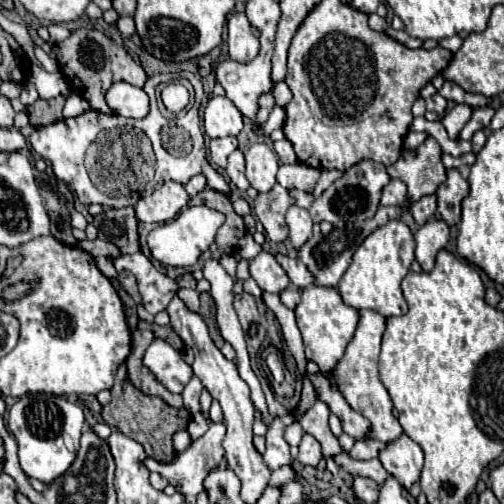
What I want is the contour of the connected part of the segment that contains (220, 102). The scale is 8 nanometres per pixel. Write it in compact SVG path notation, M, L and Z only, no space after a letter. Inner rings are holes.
M211 97L203 111L203 119L209 137L239 135L243 129L243 115L227 97Z

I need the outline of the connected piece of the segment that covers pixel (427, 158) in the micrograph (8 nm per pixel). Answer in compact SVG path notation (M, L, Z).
M429 137L419 149L405 151L397 163L387 167L391 177L403 179L403 183L407 183L411 203L423 195L433 195L439 183L443 183L445 167L441 163L441 153L443 151L439 143Z

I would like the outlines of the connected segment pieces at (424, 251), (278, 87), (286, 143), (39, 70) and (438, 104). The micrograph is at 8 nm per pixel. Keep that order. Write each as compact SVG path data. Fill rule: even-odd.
M429 219L425 225L417 227L413 233L415 237L415 259L425 271L431 271L435 265L435 255L443 249L449 241L449 227L441 219Z
M277 81L273 87L273 95L275 95L275 103L279 107L285 107L291 101L291 89L287 87L285 81Z
M289 139L275 141L275 143L273 143L273 147L275 147L275 151L277 151L277 155L279 155L279 159L281 159L281 161L297 161L297 159L295 159L295 151L293 151L293 147L291 147L291 141L289 141Z
M31 65L27 79L35 85L37 93L41 99L53 99L57 95L65 95L67 93L67 81L63 79L63 75L57 73L47 73L43 67L39 65Z
M435 93L427 99L427 111L435 111L441 117L445 113L445 109L447 109L447 99L441 97L439 93Z

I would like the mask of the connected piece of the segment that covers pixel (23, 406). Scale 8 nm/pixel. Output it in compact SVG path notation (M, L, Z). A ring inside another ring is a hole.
M29 393L19 397L11 405L7 415L7 429L9 433L13 433L19 445L19 463L25 475L35 477L47 485L51 483L51 479L63 475L63 471L71 467L85 425L83 409L77 403L71 403L67 397L57 397L49 393Z

